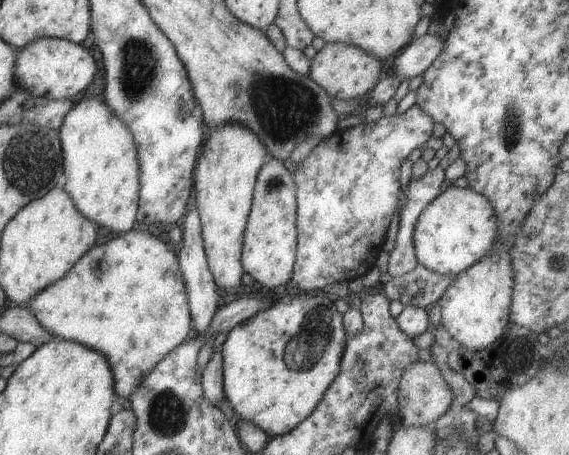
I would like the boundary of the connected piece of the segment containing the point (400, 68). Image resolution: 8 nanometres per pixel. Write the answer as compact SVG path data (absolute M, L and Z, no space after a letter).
M426 34L412 40L413 42L395 58L394 74L401 76L401 81L409 81L409 79L423 75L423 72L433 64L435 58L439 57L445 46L445 41L441 42L440 37L441 35L438 34Z

